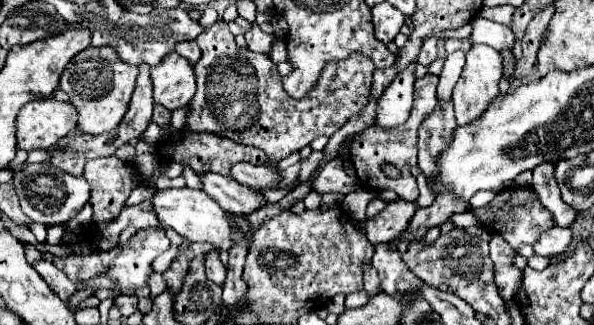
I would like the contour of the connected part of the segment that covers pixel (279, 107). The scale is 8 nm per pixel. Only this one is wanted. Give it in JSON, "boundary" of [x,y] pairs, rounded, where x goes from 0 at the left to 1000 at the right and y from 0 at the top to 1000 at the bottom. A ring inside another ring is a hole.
{"boundary":[[[365,65],[332,120],[338,182],[325,200],[332,237],[332,286],[315,323],[311,391],[322,403],[362,409],[406,446],[426,446],[449,477],[449,520],[466,520],[470,495],[487,471],[510,458],[530,422],[557,422],[594,354],[608,348],[621,317],[625,243],[631,200],[611,163],[591,163],[581,188],[547,200],[534,268],[508,305],[487,298],[476,280],[473,231],[453,169],[399,151],[396,114],[379,65]]]}

